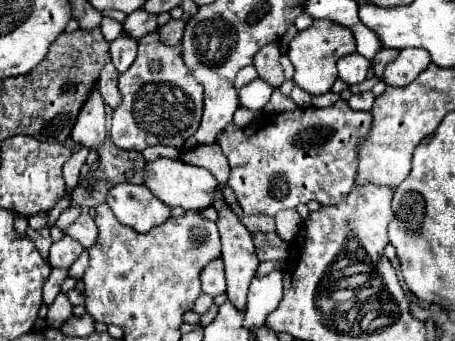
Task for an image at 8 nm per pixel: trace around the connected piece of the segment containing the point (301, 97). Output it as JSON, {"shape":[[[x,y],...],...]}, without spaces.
{"shape":[[[298,86],[292,89],[290,97],[296,104],[300,105],[300,107],[310,107],[311,105],[311,95]]]}

